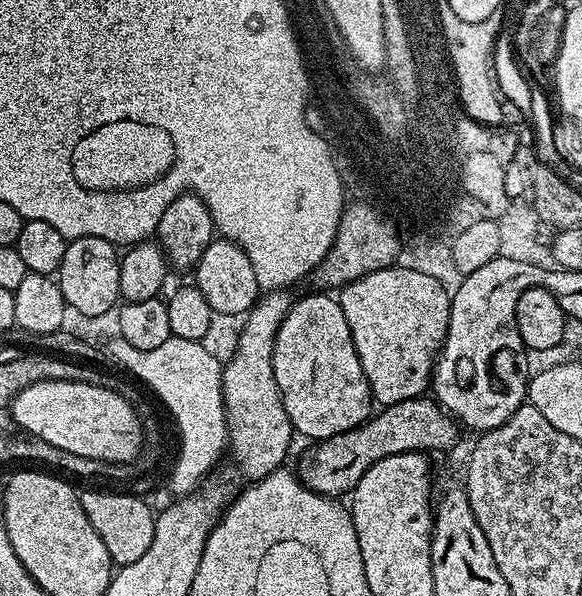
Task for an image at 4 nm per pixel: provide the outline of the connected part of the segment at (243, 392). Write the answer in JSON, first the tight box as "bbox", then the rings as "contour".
{"bbox":[223,290,293,482],"contour":[[[280,290],[260,295],[244,317],[244,329],[233,356],[223,364],[223,409],[227,415],[229,456],[235,459],[236,470],[247,482],[263,480],[270,472],[284,467],[283,459],[291,448],[293,429],[289,414],[285,414],[271,357],[277,330],[293,303],[291,294]]]}

